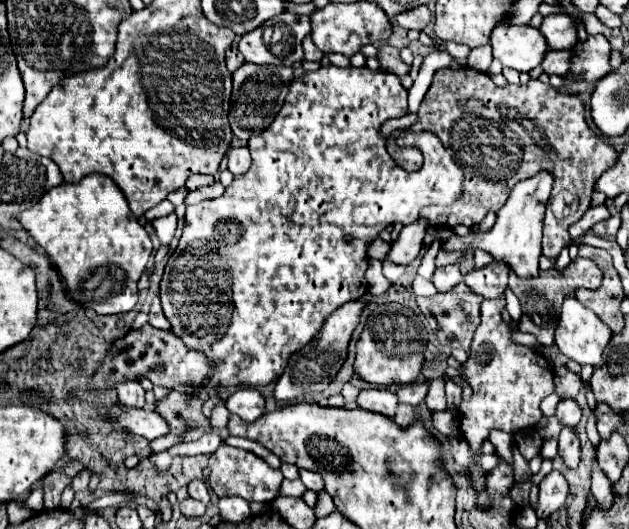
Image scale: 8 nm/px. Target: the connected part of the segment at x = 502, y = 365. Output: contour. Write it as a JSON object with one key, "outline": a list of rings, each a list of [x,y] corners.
{"outline":[[[504,299],[482,303],[482,323],[474,333],[470,357],[458,369],[472,387],[472,397],[462,399],[458,407],[458,423],[474,455],[480,455],[480,447],[492,429],[518,433],[534,427],[542,419],[540,401],[554,393],[552,365],[534,349],[510,341],[510,327],[500,317],[504,307]]]}

